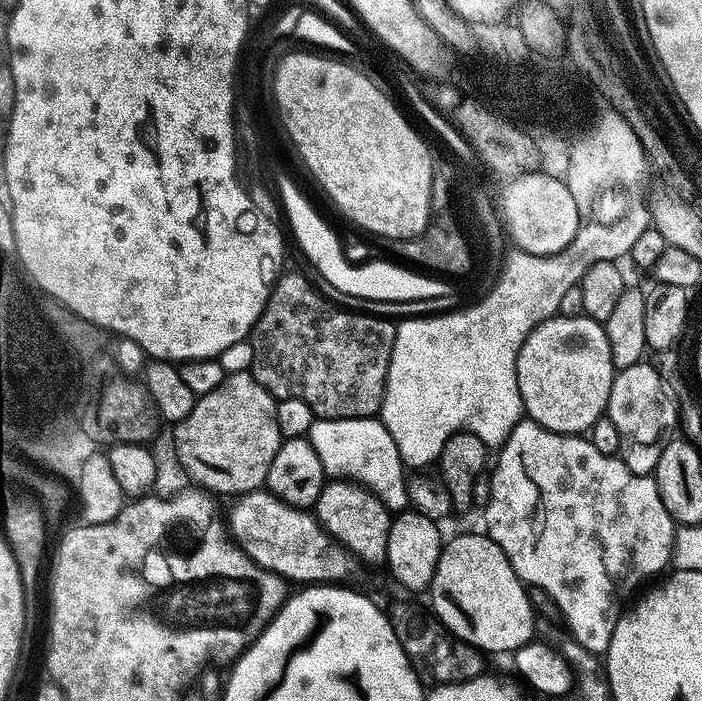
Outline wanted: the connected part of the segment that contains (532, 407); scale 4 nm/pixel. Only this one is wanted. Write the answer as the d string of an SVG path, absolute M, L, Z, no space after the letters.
M557 314L552 319L542 322L526 338L516 363L518 390L522 394L527 419L542 425L543 428L549 428L552 432L584 434L591 429L597 419L605 415L614 365L608 335L605 334L601 321L591 320L589 316L583 314L564 315Z

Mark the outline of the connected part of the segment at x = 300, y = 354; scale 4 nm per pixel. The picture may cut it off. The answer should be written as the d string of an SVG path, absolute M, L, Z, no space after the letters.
M285 271L277 279L276 283L272 285L270 298L266 302L266 306L262 310L255 328L250 333L250 341L254 348L254 360L250 369L252 375L256 377L257 382L269 394L276 397L277 401L298 398L302 402L306 402L306 406L310 406L313 417L321 420L367 420L375 417L379 413L384 401L384 387L388 377L388 367L392 357L394 338L396 337L396 324L391 319L372 315L371 311L368 310L364 310L364 312L347 312L346 309L339 308L336 304L331 304L306 277L299 276L296 272L287 272Z

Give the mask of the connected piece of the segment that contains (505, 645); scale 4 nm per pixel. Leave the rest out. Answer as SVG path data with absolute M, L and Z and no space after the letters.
M464 534L441 547L430 595L432 595L432 608L436 611L435 619L456 639L471 644L481 653L511 654L523 644L533 643L535 636L532 635L536 632L537 613L533 609L529 589L514 570L514 566L510 566L504 551L487 535Z

